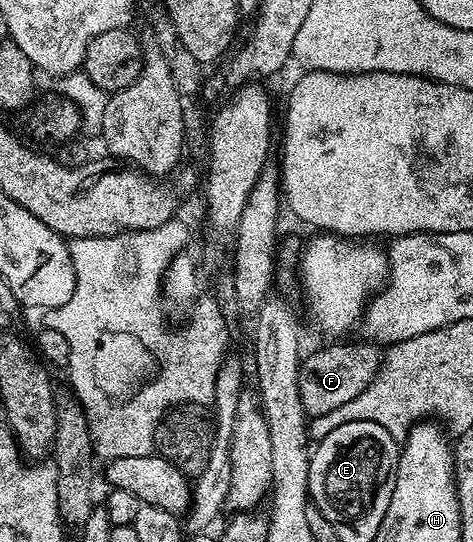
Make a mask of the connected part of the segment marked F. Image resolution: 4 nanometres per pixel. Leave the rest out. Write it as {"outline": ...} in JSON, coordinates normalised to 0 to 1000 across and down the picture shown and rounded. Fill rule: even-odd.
{"outline":[[[704,629],[698,640],[679,640],[643,657],[636,664],[636,694],[632,696],[632,732],[653,769],[693,769],[734,747],[734,740],[751,740],[759,725],[797,694],[810,668],[810,648],[786,629],[763,633],[729,633],[738,629]]]}

